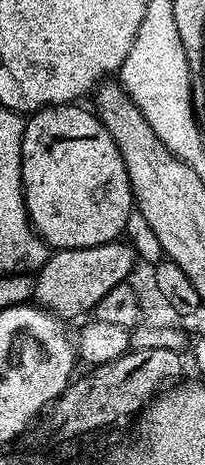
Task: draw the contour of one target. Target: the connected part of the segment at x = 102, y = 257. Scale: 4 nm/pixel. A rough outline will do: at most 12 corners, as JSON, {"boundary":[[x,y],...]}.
{"boundary":[[116,241],[64,247],[37,272],[38,306],[64,321],[132,278]]}

